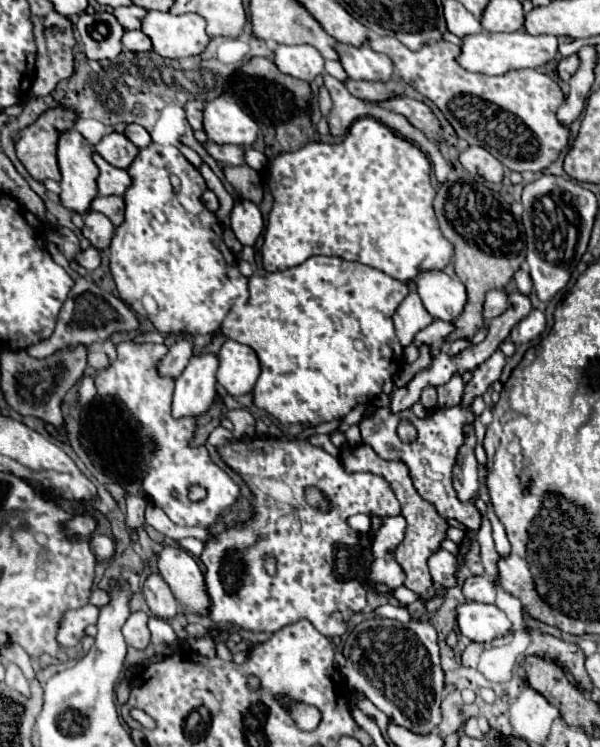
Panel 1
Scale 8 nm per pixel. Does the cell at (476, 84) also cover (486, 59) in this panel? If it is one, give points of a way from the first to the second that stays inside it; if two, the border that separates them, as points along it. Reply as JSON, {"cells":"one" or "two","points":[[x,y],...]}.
{"cells":"two","points":[[461,46],[461,55],[458,57],[458,63],[466,71],[470,71],[470,73],[498,76],[513,70],[542,69]]}

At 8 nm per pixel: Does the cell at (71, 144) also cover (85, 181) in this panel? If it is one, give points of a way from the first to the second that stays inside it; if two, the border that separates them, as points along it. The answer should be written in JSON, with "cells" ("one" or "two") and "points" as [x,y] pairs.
{"cells":"one","points":[[81,161]]}

